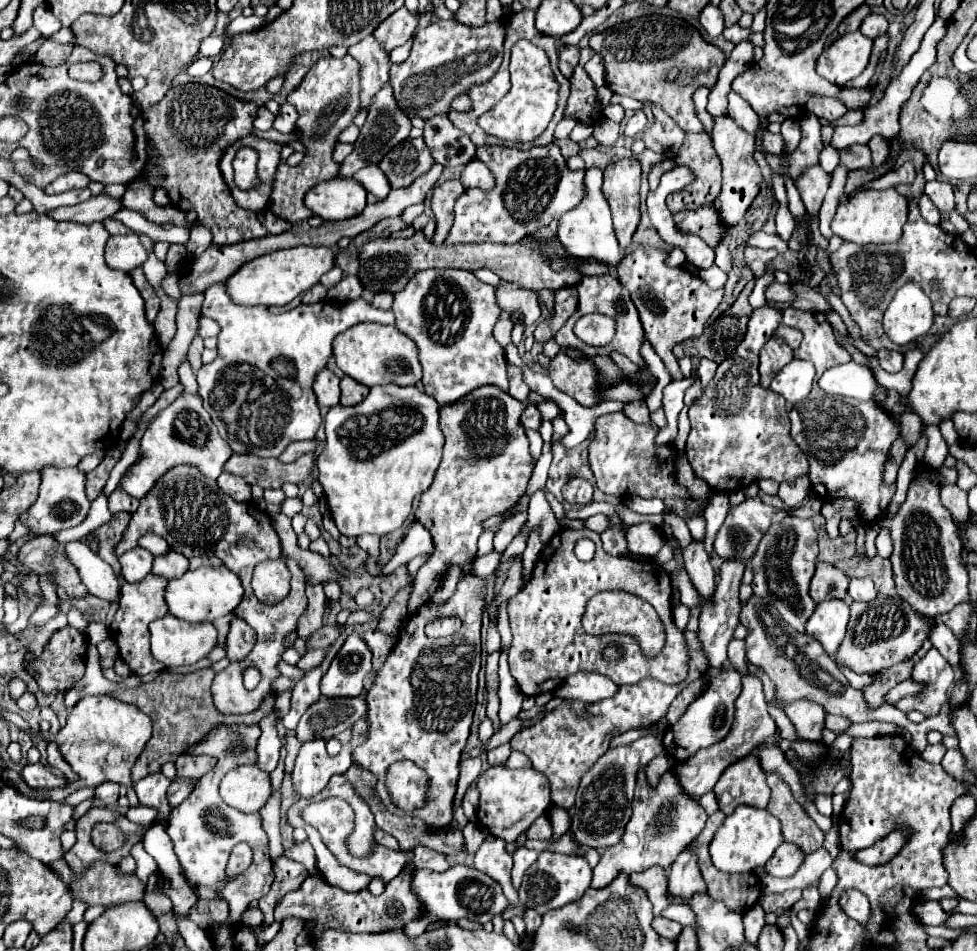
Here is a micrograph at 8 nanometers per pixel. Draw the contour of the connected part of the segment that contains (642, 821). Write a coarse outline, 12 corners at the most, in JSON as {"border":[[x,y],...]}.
{"border":[[637,773],[623,839],[601,853],[593,889],[619,873],[669,869],[707,813],[665,773]]}

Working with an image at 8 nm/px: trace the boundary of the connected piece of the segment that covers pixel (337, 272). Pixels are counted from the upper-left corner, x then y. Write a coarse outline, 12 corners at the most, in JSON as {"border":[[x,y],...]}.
{"border":[[335,265],[321,277],[327,289],[335,287],[343,277],[343,271]]}

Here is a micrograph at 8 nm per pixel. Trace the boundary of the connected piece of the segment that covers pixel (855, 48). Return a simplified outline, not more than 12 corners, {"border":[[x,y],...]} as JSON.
{"border":[[847,33],[823,51],[817,73],[839,87],[863,73],[873,41]]}

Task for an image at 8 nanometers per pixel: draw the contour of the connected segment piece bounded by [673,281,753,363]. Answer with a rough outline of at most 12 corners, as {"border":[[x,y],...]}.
{"border":[[745,285],[737,301],[699,337],[673,347],[677,359],[725,361],[743,341],[753,307]]}

